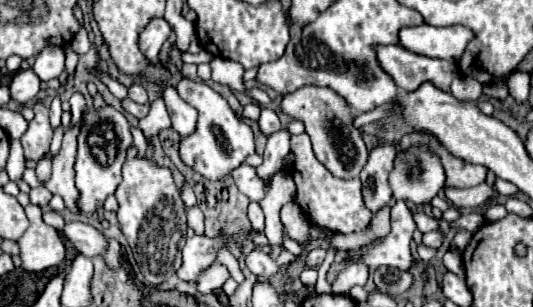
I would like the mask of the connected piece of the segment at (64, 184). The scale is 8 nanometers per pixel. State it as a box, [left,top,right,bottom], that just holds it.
[44,122,80,212]

